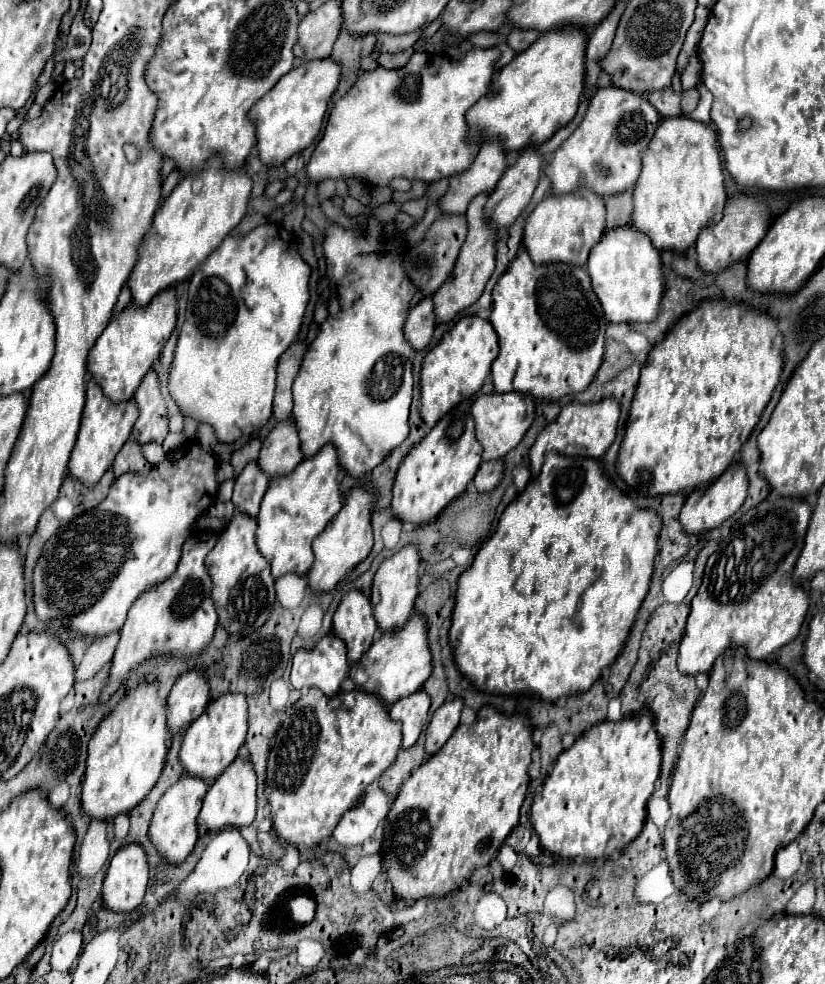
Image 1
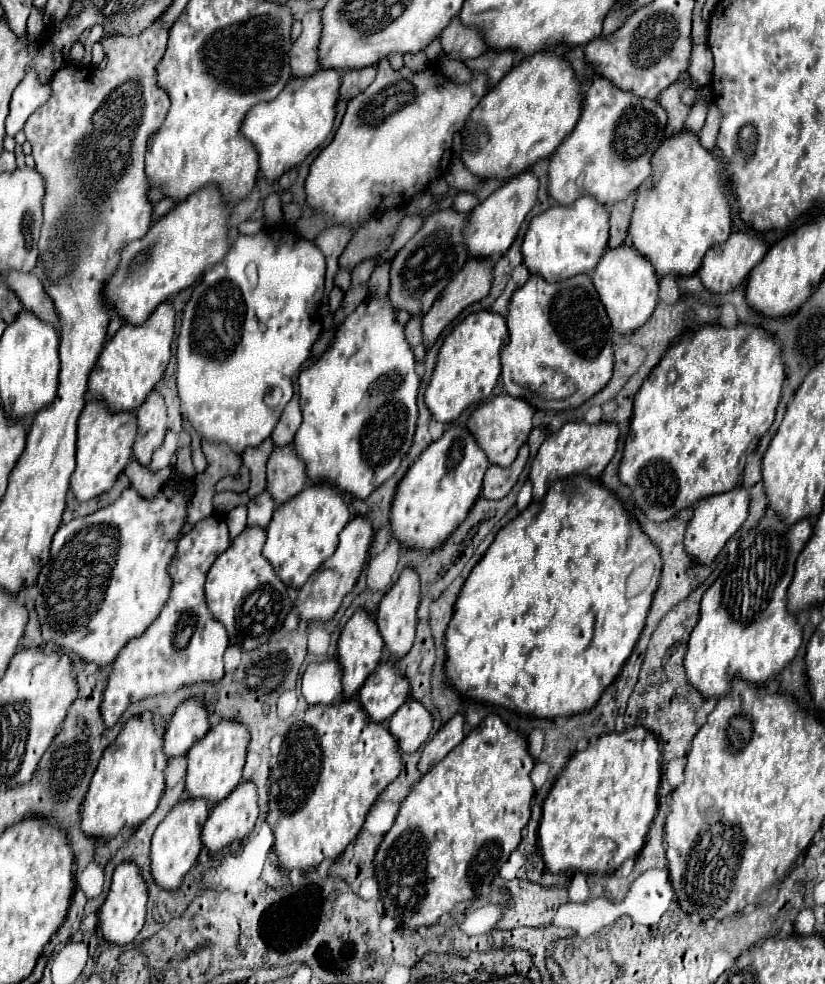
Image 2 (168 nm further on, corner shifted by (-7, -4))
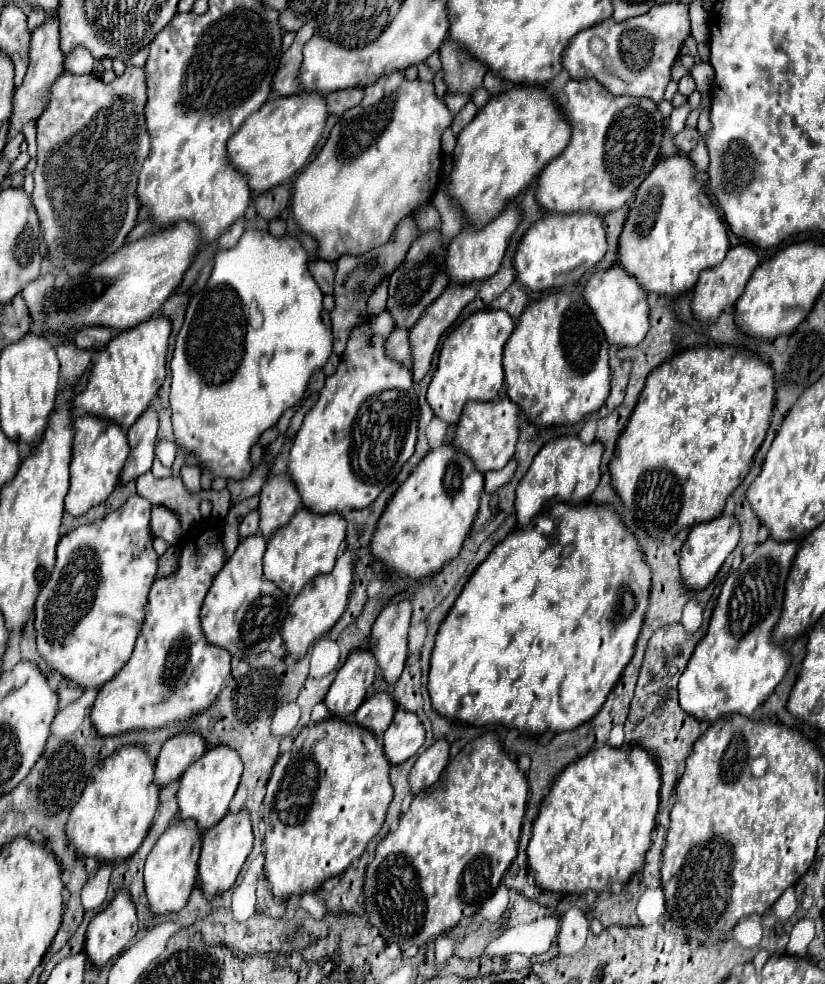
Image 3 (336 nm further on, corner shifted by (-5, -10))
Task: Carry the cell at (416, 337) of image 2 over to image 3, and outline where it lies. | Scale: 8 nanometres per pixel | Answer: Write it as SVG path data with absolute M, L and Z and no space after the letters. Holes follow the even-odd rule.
M396 328L388 338L386 338L386 352L392 360L398 364L412 368L412 352L408 344L408 332L402 328Z

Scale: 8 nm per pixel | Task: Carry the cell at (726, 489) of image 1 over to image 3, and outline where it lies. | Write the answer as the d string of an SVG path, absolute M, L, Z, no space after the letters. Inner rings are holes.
M718 516L710 522L702 522L692 526L682 552L680 552L680 574L682 574L682 582L690 588L690 590L704 590L714 576L718 574L718 570L722 568L724 560L728 558L728 554L736 548L740 540L740 524L734 516Z

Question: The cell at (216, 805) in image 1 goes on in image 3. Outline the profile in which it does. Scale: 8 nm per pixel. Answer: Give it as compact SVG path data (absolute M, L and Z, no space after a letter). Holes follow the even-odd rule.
M246 812L238 814L226 814L214 828L210 828L202 836L202 852L198 860L198 878L200 878L200 888L208 900L216 898L218 894L226 892L238 878L242 864L246 862L250 850L252 850L252 826L250 818Z

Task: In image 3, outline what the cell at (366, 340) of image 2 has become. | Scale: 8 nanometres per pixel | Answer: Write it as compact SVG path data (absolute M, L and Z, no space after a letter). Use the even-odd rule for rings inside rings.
M366 324L352 330L342 362L320 392L316 406L306 414L298 430L290 458L288 474L292 476L304 508L316 514L362 510L370 506L378 494L398 476L404 462L414 454L418 432L418 400L412 388L412 374L408 368L396 364L386 356L384 338L378 338Z

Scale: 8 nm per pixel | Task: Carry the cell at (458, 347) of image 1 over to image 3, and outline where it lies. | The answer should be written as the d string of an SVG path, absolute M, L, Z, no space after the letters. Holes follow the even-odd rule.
M476 310L462 324L458 324L444 340L438 368L428 386L428 404L434 414L448 422L456 424L460 420L462 408L470 400L494 400L504 384L504 366L502 350L510 334L514 332L514 320L506 310Z

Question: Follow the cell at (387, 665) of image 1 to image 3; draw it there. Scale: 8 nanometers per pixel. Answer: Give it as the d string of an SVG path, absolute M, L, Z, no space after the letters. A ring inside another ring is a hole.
M372 694L356 710L354 722L358 722L362 728L368 728L376 736L382 736L390 726L394 712L396 706L388 694Z

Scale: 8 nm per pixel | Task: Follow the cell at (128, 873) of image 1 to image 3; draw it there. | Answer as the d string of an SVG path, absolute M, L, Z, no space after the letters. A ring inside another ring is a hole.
M120 890L108 908L92 918L86 930L84 952L96 968L102 968L108 964L108 960L124 952L136 932L136 908L132 904L132 898Z

